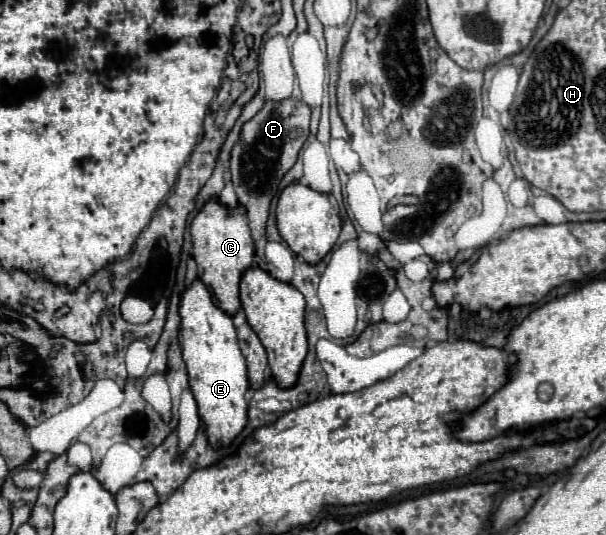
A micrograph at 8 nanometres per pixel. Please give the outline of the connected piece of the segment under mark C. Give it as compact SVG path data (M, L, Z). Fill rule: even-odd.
M209 199L203 209L195 215L191 223L193 237L193 257L197 261L197 277L213 289L219 307L235 315L241 309L239 299L239 281L247 267L253 263L253 239L249 235L249 219L245 215L245 207L225 207L219 199Z

